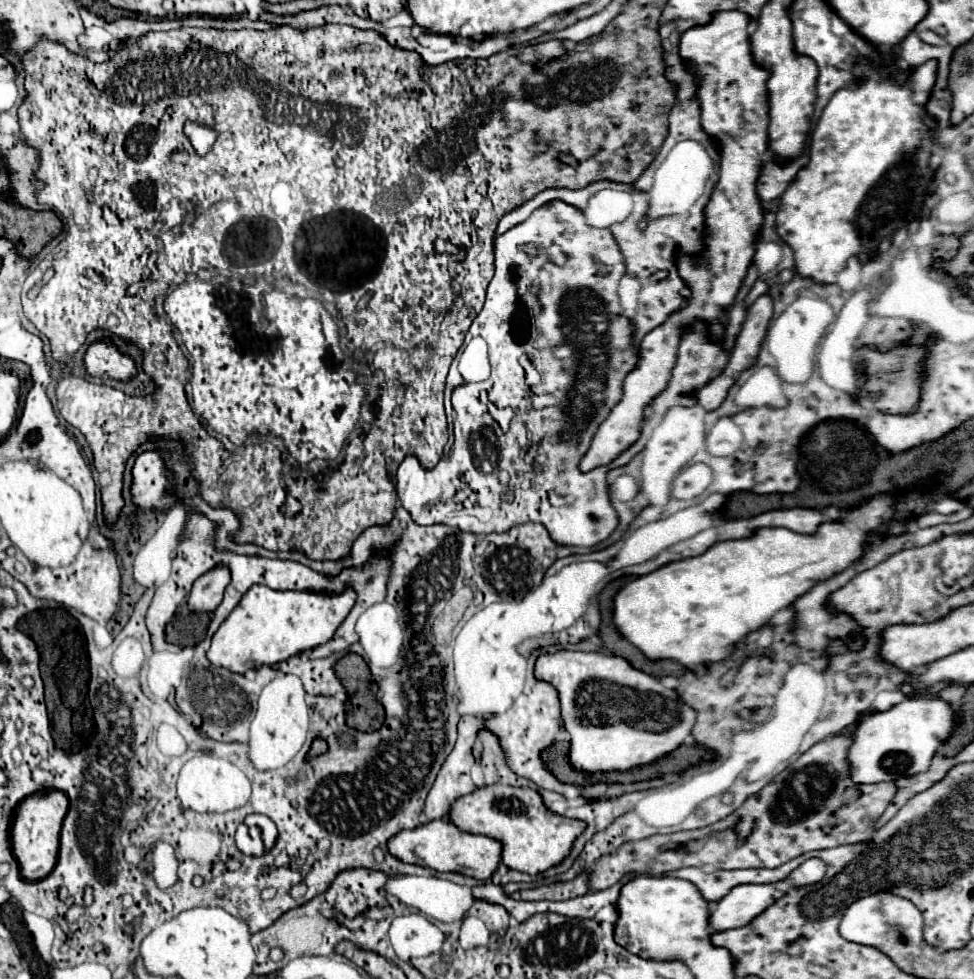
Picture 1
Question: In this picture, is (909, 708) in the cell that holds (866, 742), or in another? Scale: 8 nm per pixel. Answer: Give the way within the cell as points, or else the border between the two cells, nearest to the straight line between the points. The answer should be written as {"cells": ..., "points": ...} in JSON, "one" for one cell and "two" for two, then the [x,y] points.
{"cells":"one","points":[[867,742]]}

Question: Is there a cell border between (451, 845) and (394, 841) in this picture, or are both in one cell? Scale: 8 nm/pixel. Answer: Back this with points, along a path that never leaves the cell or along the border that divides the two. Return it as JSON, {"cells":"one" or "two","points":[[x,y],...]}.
{"cells":"one","points":[[445,843]]}

